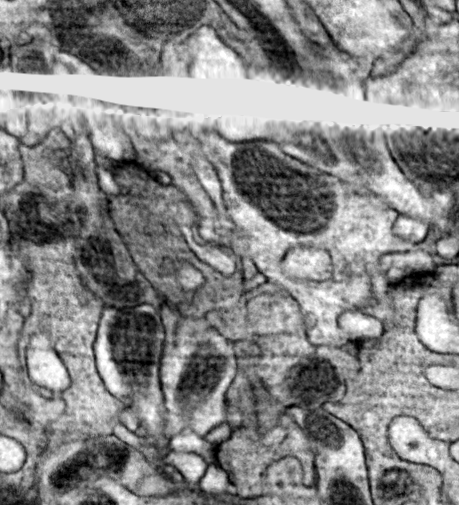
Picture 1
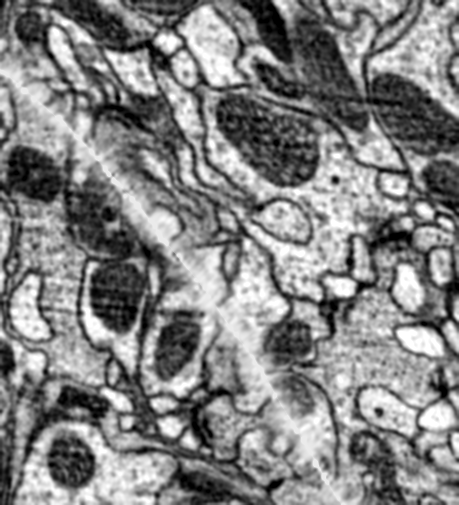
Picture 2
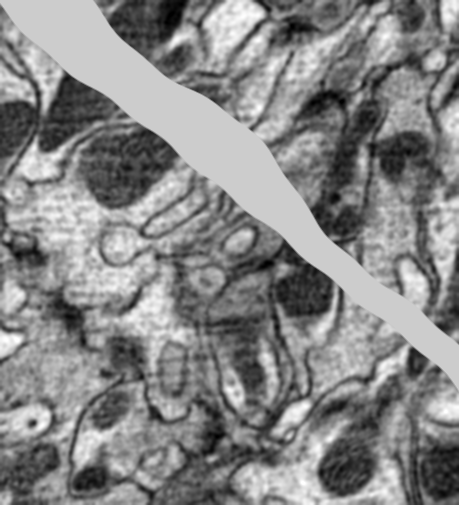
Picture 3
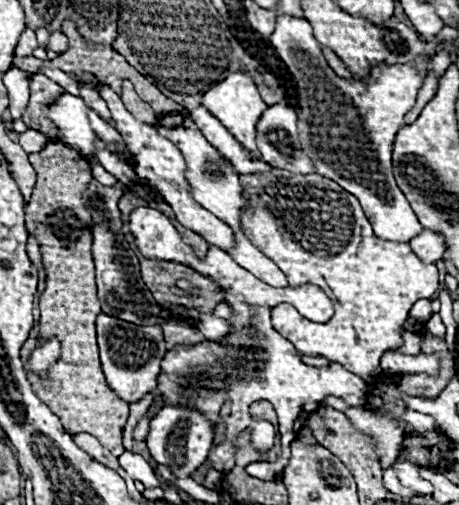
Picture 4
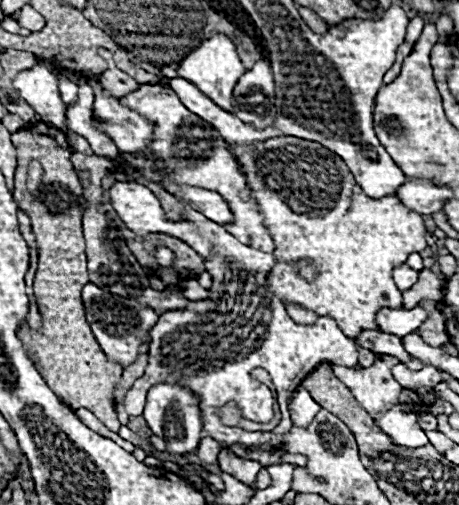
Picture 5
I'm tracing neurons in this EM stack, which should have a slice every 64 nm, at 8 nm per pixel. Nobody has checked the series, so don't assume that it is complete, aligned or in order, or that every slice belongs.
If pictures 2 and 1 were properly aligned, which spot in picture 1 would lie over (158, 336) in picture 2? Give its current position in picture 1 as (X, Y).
(176, 380)

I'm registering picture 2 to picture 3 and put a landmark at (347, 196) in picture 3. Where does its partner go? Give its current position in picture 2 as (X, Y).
(95, 213)

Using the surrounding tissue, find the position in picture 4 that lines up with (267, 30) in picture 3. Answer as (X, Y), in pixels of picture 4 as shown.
(202, 117)

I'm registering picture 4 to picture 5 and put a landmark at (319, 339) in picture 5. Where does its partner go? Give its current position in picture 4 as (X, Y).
(325, 378)

